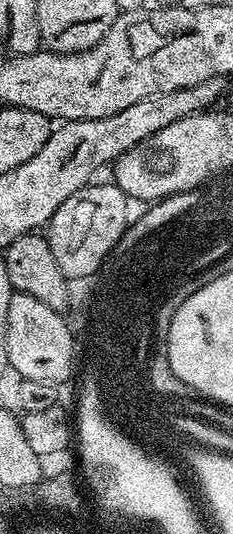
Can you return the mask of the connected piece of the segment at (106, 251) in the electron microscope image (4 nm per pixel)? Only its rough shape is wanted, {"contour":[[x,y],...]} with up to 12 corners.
{"contour":[[88,183],[48,222],[67,279],[90,277],[131,224],[115,183]]}

